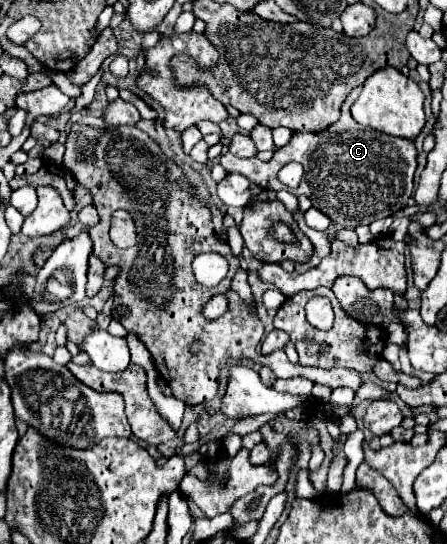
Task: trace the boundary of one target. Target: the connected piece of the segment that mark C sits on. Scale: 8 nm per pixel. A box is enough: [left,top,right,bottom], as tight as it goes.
[220,87,416,229]

